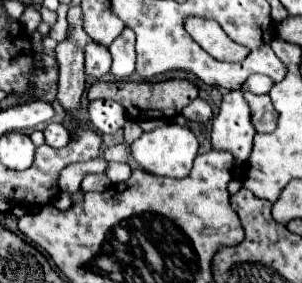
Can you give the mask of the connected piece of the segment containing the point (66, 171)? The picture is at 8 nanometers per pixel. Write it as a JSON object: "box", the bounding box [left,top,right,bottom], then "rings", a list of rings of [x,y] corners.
{"box":[58,157,106,193],"rings":[[[96,157],[96,159],[90,159],[90,161],[84,161],[84,163],[72,163],[68,167],[64,167],[60,171],[60,177],[58,177],[58,187],[60,189],[66,189],[70,193],[76,193],[80,189],[80,181],[90,175],[90,173],[104,173],[106,169],[106,161],[102,161],[102,157]]]}

